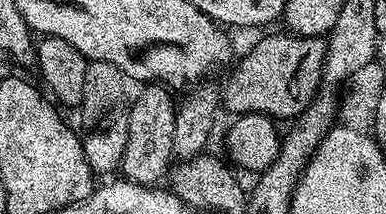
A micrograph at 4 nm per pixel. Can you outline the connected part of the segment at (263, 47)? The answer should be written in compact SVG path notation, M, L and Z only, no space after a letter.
M292 32L285 34L269 34L266 38L261 38L253 47L250 48L249 54L241 58L241 63L233 70L233 75L229 78L229 83L225 86L225 106L230 110L233 116L242 114L265 114L273 120L279 118L292 119L298 115L301 108L293 102L286 102L287 98L293 92L293 86L296 84L299 76L298 70L301 69L305 61L313 52L314 39L298 36Z

